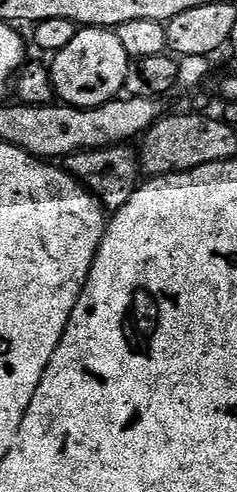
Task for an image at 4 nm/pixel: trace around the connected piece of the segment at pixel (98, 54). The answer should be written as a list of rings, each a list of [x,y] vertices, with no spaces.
[[[109,28],[78,29],[75,40],[58,54],[52,55],[51,81],[56,97],[64,105],[90,110],[111,102],[125,90],[129,78],[131,58],[125,53],[118,35]]]

